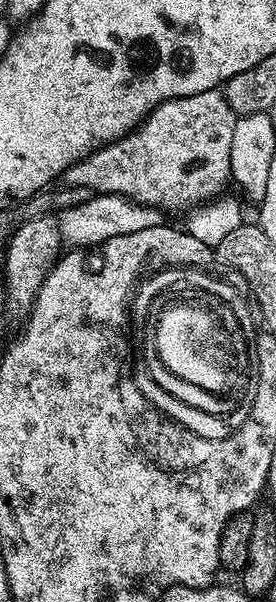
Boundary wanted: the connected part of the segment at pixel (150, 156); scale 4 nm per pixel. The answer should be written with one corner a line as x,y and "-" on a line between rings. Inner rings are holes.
218,89
179,99
168,99
129,135
109,143
99,151
93,151
79,163
72,164
64,176
65,186
87,186
99,195
119,195
145,207
156,207
163,213
182,210
185,212
227,190
231,182
232,129
236,129
237,120
238,116
228,105
225,94

